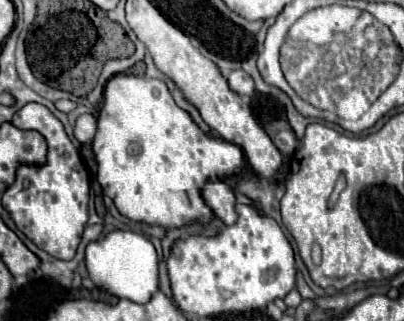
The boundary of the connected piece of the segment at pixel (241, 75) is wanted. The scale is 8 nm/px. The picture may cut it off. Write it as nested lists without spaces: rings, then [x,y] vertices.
[[[233,70],[229,76],[227,76],[227,82],[229,82],[229,88],[233,92],[253,92],[255,86],[253,86],[253,78],[249,74],[245,74],[243,70]]]

